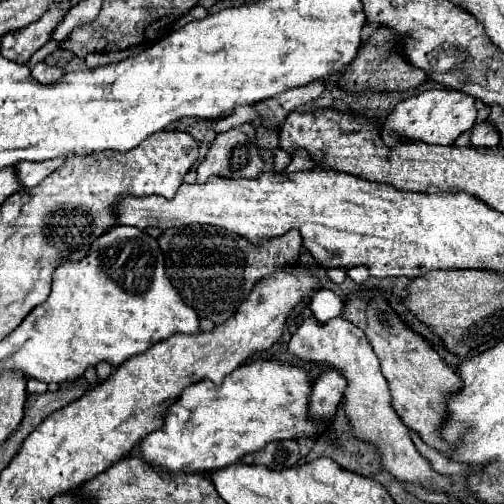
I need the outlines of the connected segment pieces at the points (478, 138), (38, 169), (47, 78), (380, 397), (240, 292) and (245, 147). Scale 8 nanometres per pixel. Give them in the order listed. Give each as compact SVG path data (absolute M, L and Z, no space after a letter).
M482 122L478 126L474 126L470 130L472 134L472 146L482 146L482 148L492 148L492 146L498 146L500 142L500 136L496 134L496 128L492 128L492 124L488 122Z
M54 158L54 160L46 160L46 162L20 162L16 166L16 176L18 176L20 186L34 188L36 184L42 182L42 178L46 178L50 172L54 172L62 162L64 162L64 158Z
M38 62L34 68L32 68L32 76L40 82L40 84L52 84L56 80L60 80L64 74L62 68L50 68L48 64L44 62Z
M308 316L302 320L296 334L290 338L288 350L304 360L328 364L346 376L348 388L344 392L344 410L352 424L352 430L356 432L356 436L380 448L382 464L392 476L404 482L424 484L426 488L436 490L436 492L448 492L452 480L448 476L436 474L430 468L430 462L422 458L420 452L414 448L410 440L410 430L404 426L404 422L394 412L392 402L390 402L388 382L380 370L380 360L374 354L366 334L358 326L354 326L342 316L336 316L328 322L318 322L314 316Z
M182 226L182 228L168 228L158 238L160 248L166 258L166 274L184 298L184 302L196 310L200 318L208 318L214 324L224 324L228 318L234 316L238 306L248 298L250 290L264 278L272 276L276 270L298 264L302 238L298 230L292 230L284 234L282 238L274 238L270 242L264 242L262 246L252 246L248 240L244 240L238 234L232 234L222 228L210 228L210 226Z
M242 124L214 138L206 158L196 168L198 182L204 184L212 176L220 178L256 178L262 172L260 150L256 148L254 128Z

